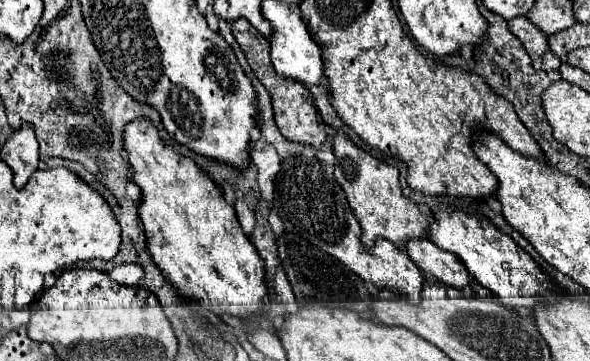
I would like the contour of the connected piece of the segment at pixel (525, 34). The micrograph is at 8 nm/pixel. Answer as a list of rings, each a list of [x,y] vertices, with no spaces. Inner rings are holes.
[[[517,16],[517,18],[509,20],[509,30],[521,40],[521,44],[525,46],[525,50],[531,56],[533,66],[537,70],[545,70],[545,72],[559,70],[561,58],[551,54],[551,50],[547,46],[547,36],[527,16]]]

